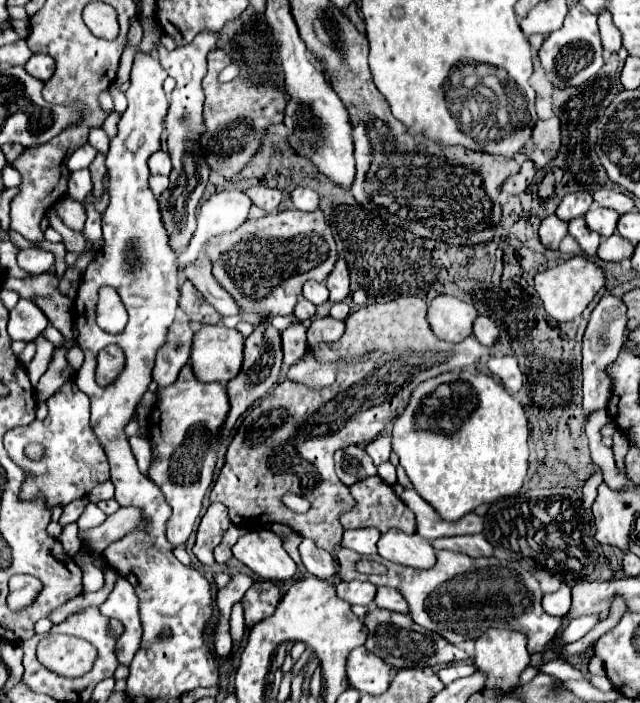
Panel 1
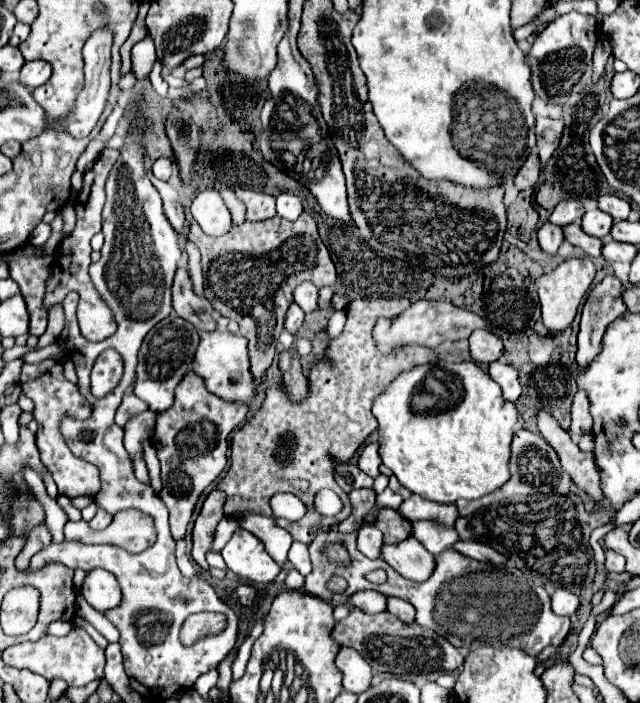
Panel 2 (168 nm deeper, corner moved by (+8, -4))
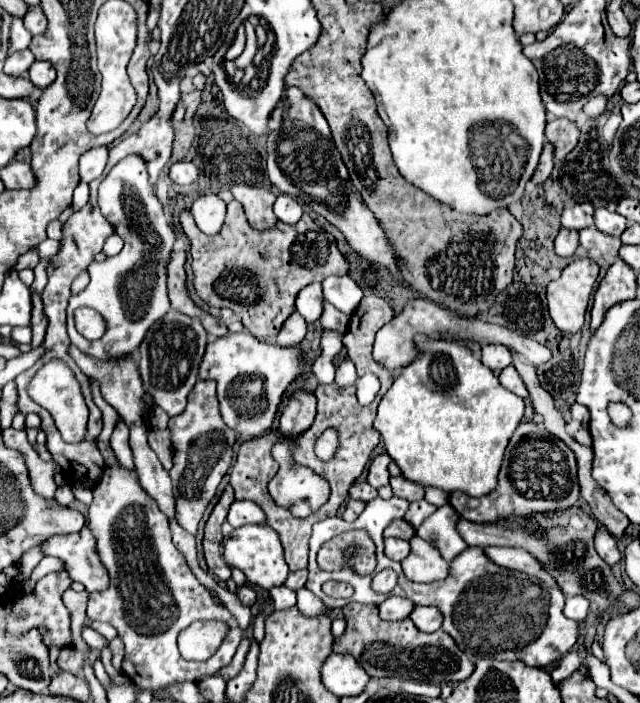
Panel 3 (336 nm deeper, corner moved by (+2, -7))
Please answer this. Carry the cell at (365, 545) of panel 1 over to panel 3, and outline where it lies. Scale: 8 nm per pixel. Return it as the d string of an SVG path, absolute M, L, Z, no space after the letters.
M386 538L386 540L384 540L384 544L386 544L386 556L388 556L388 558L392 558L392 560L402 562L402 560L410 554L410 542L406 542L406 540Z

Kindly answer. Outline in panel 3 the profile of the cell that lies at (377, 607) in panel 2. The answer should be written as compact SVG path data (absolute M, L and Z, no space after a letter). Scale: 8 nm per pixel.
M388 596L388 600L382 602L378 608L380 608L382 620L406 620L410 616L410 612L414 610L414 606L416 604L412 600Z

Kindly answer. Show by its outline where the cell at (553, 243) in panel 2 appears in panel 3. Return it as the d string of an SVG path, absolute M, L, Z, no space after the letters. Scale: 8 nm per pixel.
M562 228L560 234L556 236L554 244L556 244L556 254L558 256L574 256L574 252L578 248L578 232Z

